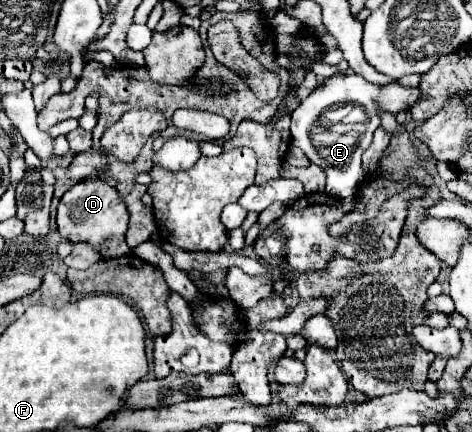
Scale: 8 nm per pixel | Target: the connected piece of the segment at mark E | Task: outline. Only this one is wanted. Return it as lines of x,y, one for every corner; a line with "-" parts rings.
355,73
333,75
325,79
323,85
315,87
311,95
299,103
299,107
291,113
291,139
293,145
299,147
307,159
319,165
325,175
325,193
331,197
349,197
355,195
365,179
361,169
361,153
371,145
373,131
381,125
379,115
375,111
375,103
381,109
397,113
419,99
419,89
407,89
399,83
391,83
385,89
377,89
363,77

